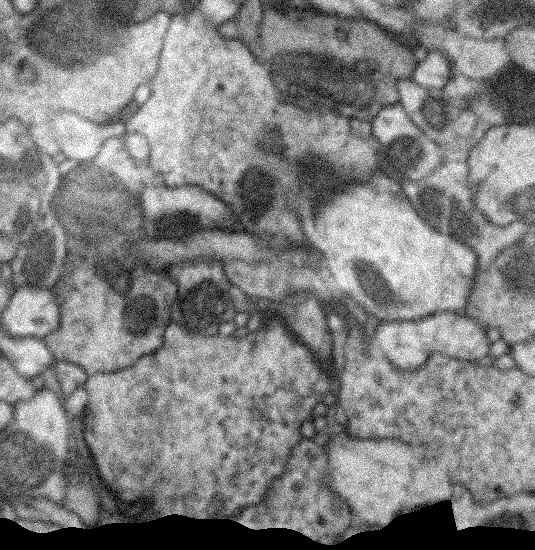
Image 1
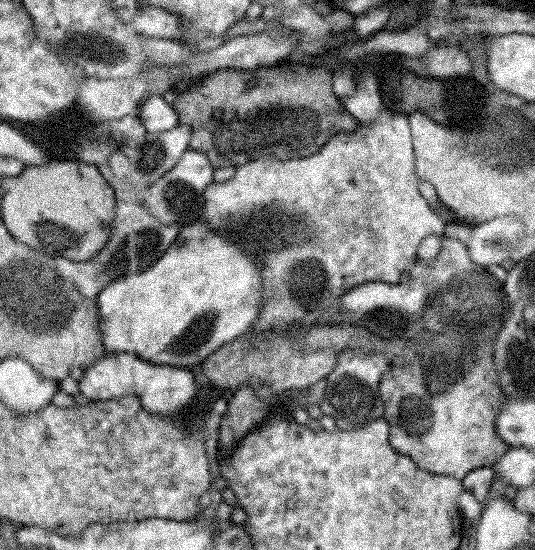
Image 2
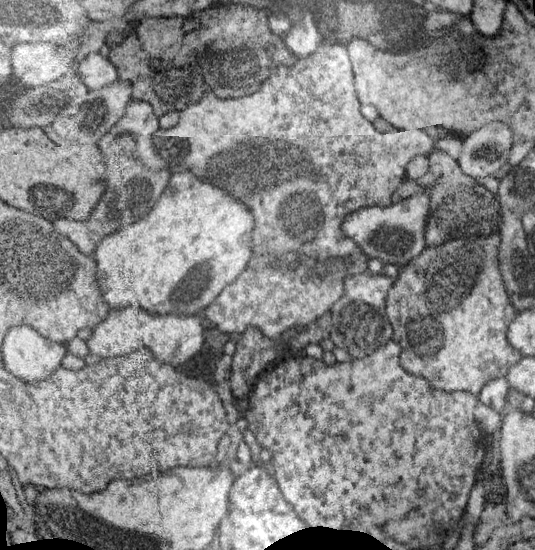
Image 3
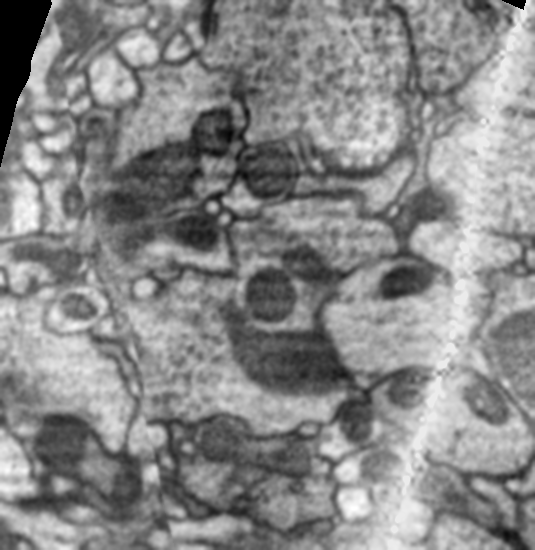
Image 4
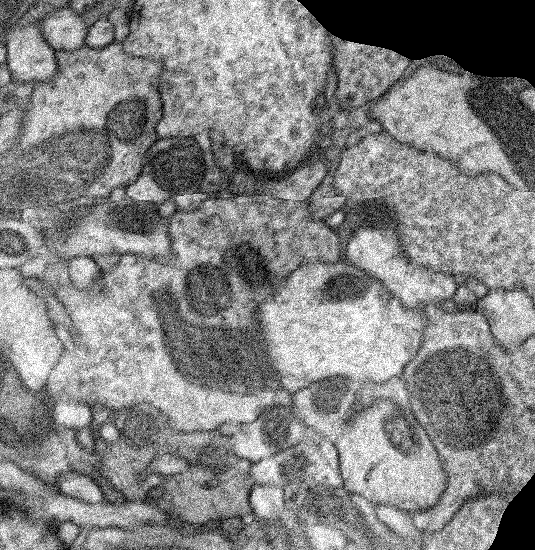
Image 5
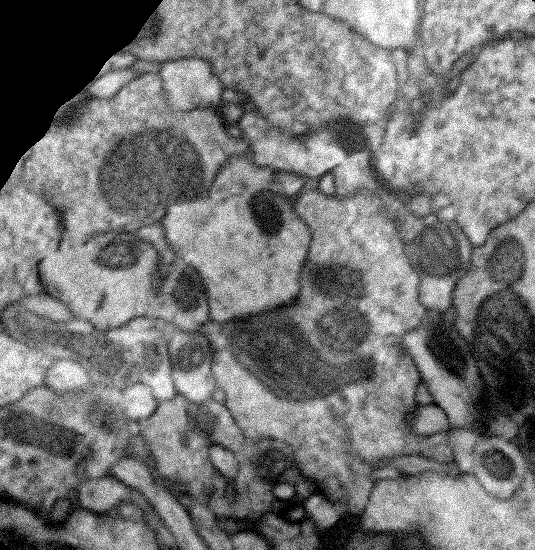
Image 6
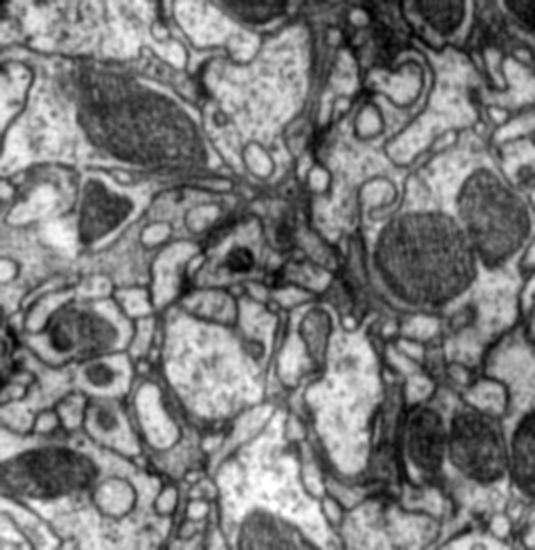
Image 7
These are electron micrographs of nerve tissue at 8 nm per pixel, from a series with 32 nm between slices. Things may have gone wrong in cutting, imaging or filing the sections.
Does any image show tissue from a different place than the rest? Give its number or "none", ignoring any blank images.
7

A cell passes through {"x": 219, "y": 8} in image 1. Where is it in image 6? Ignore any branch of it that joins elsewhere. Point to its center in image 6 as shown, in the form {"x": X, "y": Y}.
{"x": 326, "y": 512}

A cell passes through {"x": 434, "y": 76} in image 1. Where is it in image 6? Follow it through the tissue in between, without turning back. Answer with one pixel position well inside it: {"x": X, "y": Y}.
{"x": 141, "y": 402}

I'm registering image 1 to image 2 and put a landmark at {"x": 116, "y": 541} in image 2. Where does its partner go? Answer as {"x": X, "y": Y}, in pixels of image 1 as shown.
{"x": 427, "y": 464}

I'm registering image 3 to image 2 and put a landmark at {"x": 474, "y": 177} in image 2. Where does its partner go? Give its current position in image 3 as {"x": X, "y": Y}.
{"x": 418, "y": 95}

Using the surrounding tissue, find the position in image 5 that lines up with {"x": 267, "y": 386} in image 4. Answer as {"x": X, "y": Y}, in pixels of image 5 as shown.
{"x": 194, "y": 380}

